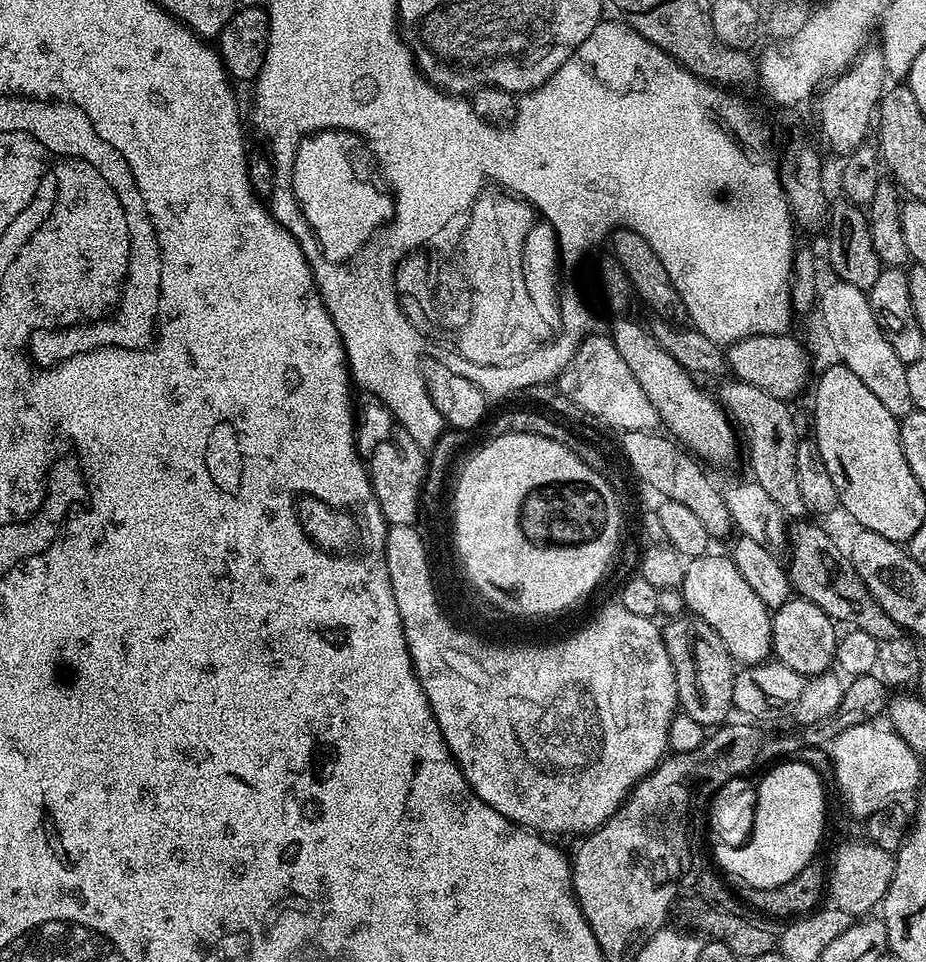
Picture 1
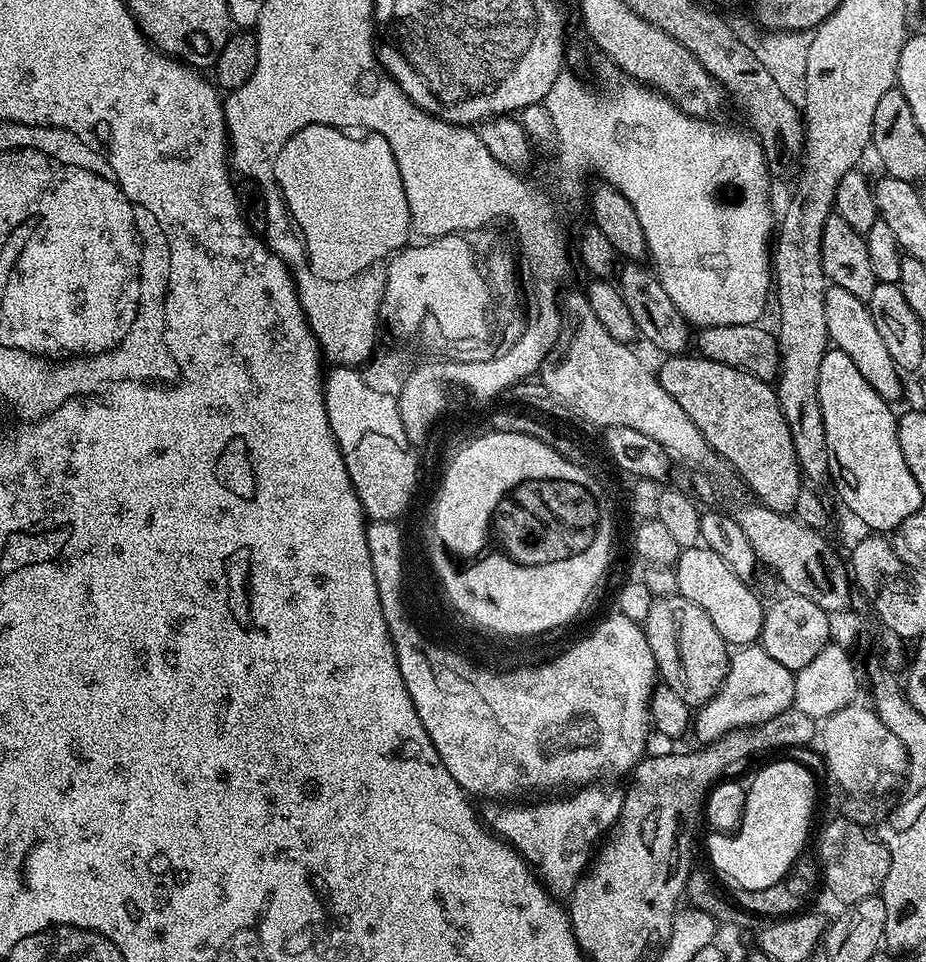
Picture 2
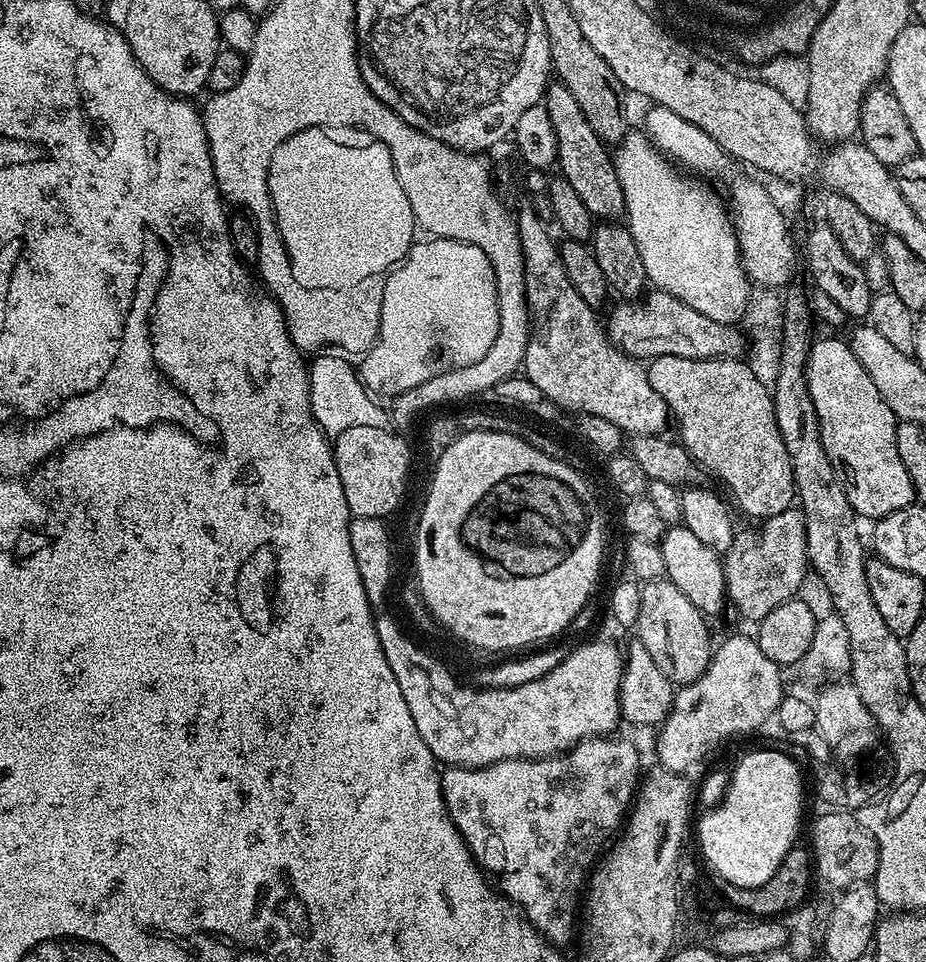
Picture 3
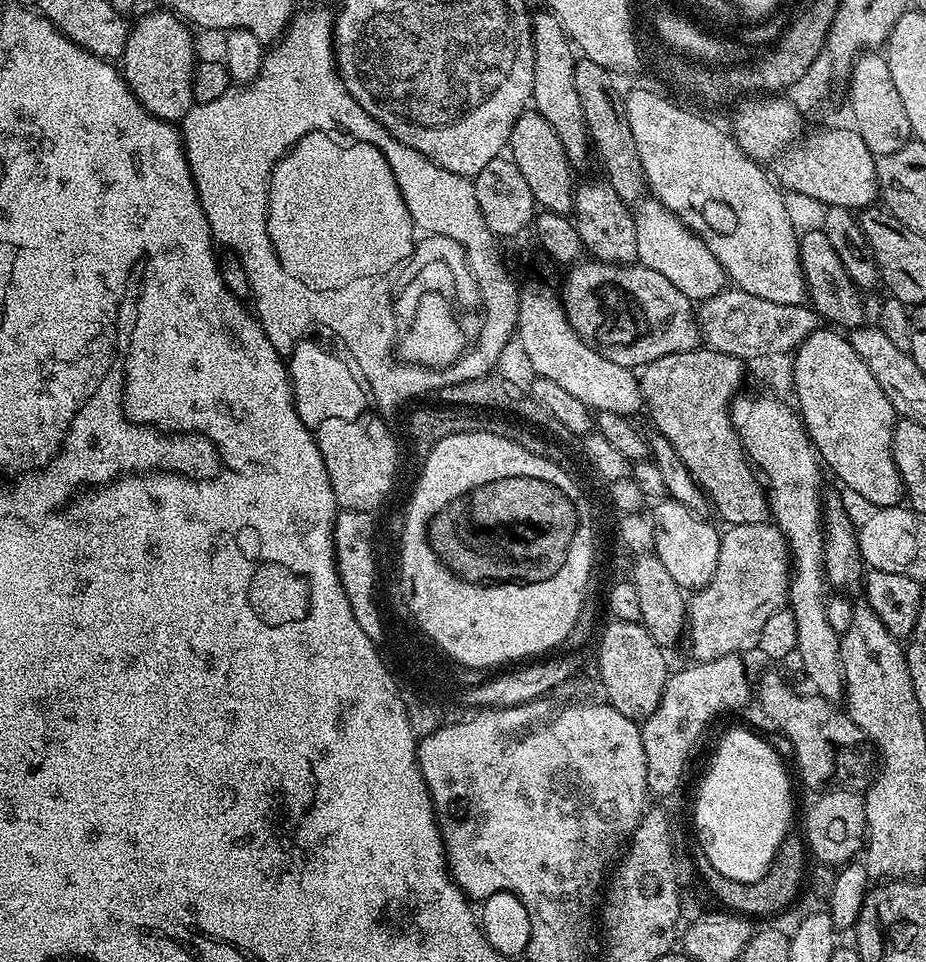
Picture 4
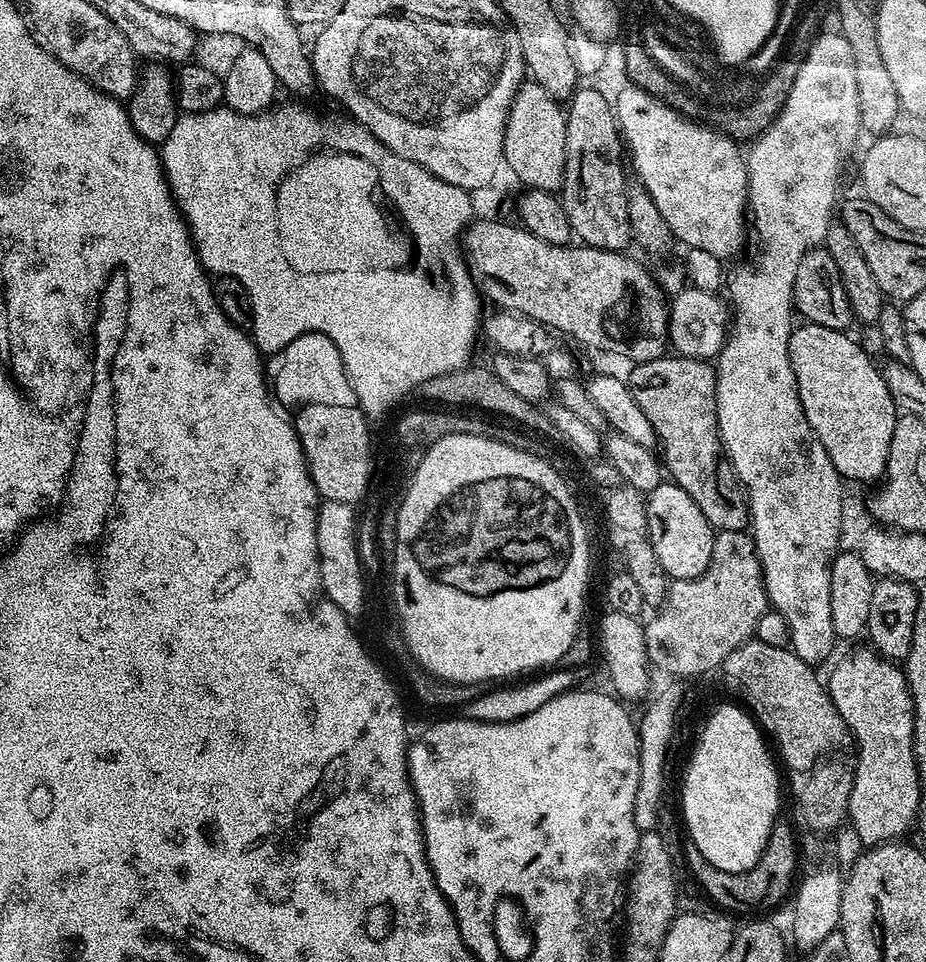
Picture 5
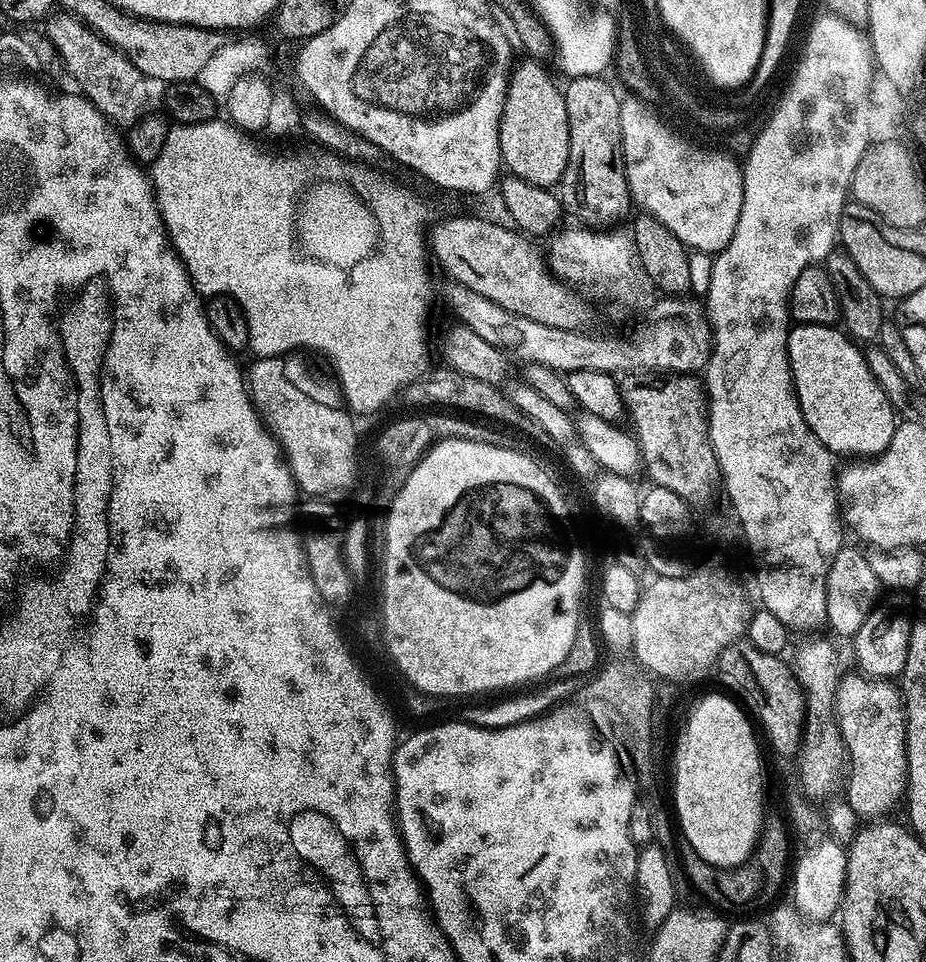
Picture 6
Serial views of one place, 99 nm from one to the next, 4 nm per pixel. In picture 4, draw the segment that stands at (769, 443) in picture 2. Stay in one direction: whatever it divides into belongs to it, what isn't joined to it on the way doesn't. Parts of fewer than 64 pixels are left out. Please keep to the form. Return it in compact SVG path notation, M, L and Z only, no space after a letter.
M701 346L692 348L689 352L666 354L654 362L645 364L638 376L642 404L646 412L648 408L653 422L656 423L655 431L668 439L674 450L678 450L678 458L686 462L686 470L690 470L692 477L700 483L700 489L707 496L709 505L714 512L716 508L717 514L728 526L750 522L762 524L770 516L765 485L758 479L741 445L740 437L732 427L730 409L732 401L741 391L740 383L744 380L744 372L746 374L745 361L738 359L737 356L722 354L713 348Z

